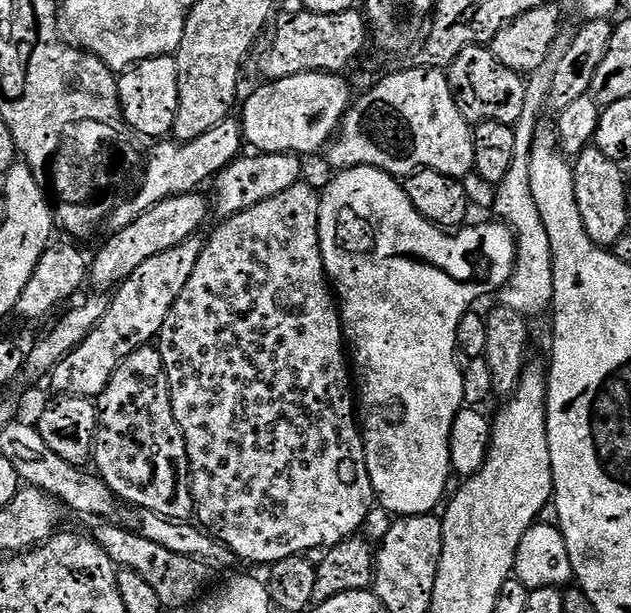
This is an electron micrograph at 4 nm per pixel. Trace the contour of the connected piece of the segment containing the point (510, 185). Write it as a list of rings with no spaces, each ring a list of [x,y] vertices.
[[[517,149],[514,160],[510,164],[510,172],[495,187],[496,190],[496,214],[497,219],[503,220],[511,226],[516,236],[516,270],[510,276],[508,285],[499,291],[498,298],[501,303],[514,308],[525,316],[540,314],[547,311],[552,304],[554,296],[554,268],[552,267],[552,249],[550,248],[550,236],[546,234],[546,228],[542,222],[542,216],[535,203],[530,190],[530,154],[527,149]]]

